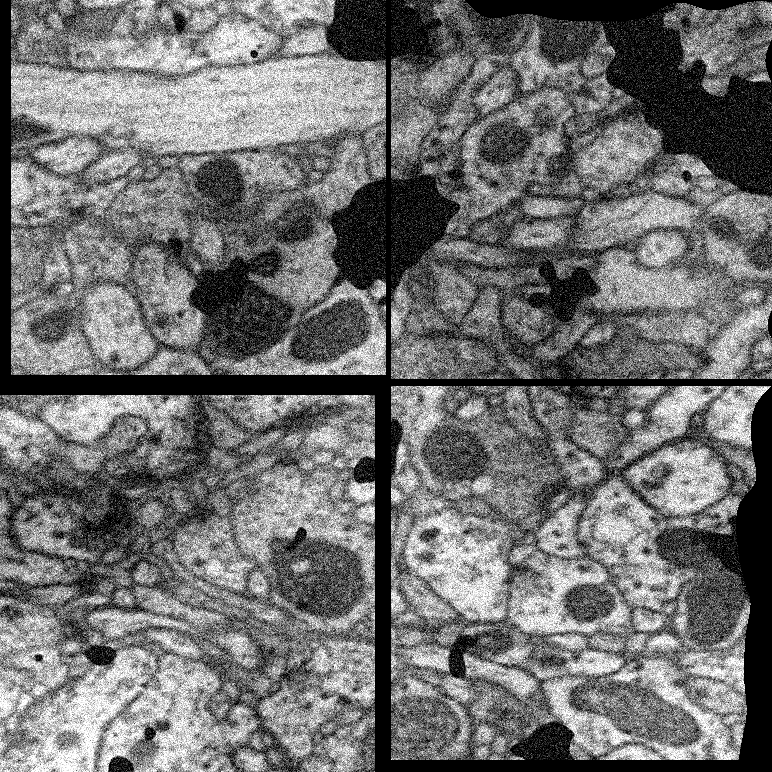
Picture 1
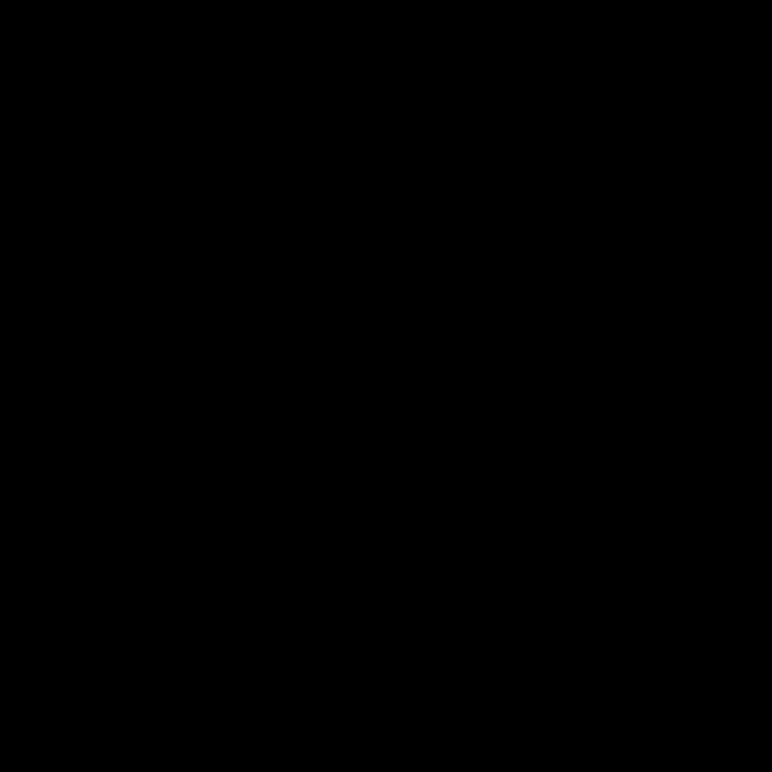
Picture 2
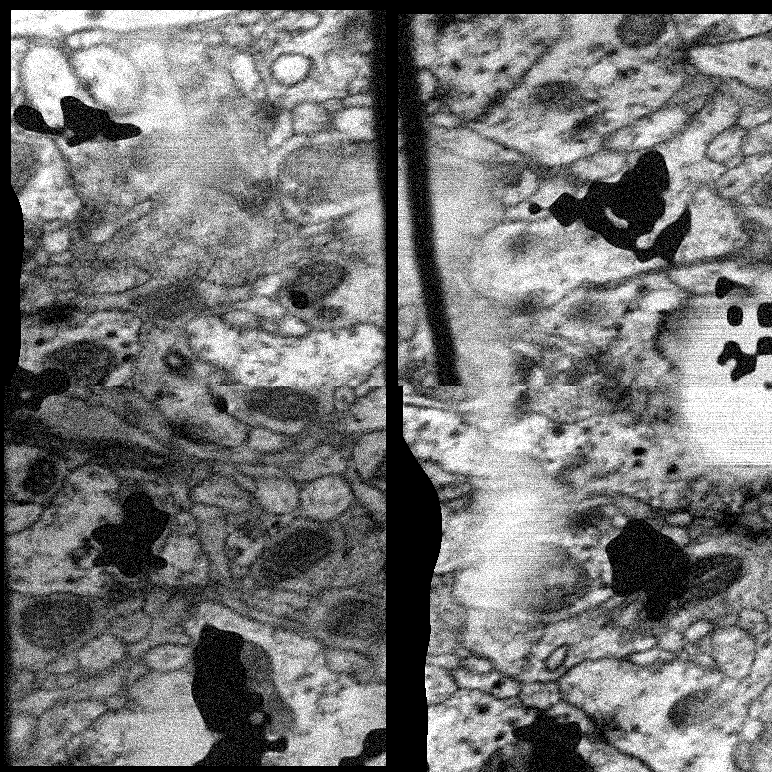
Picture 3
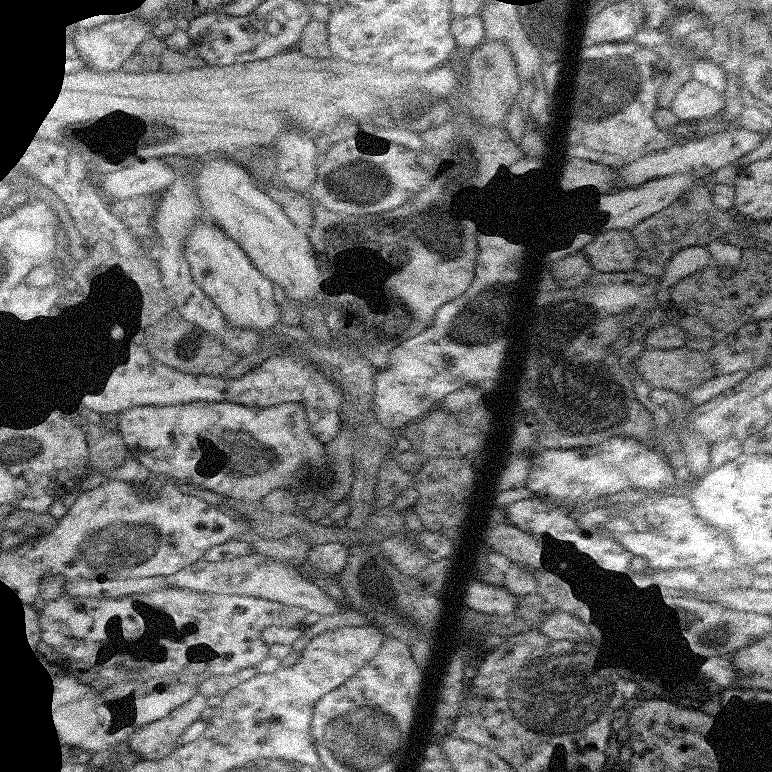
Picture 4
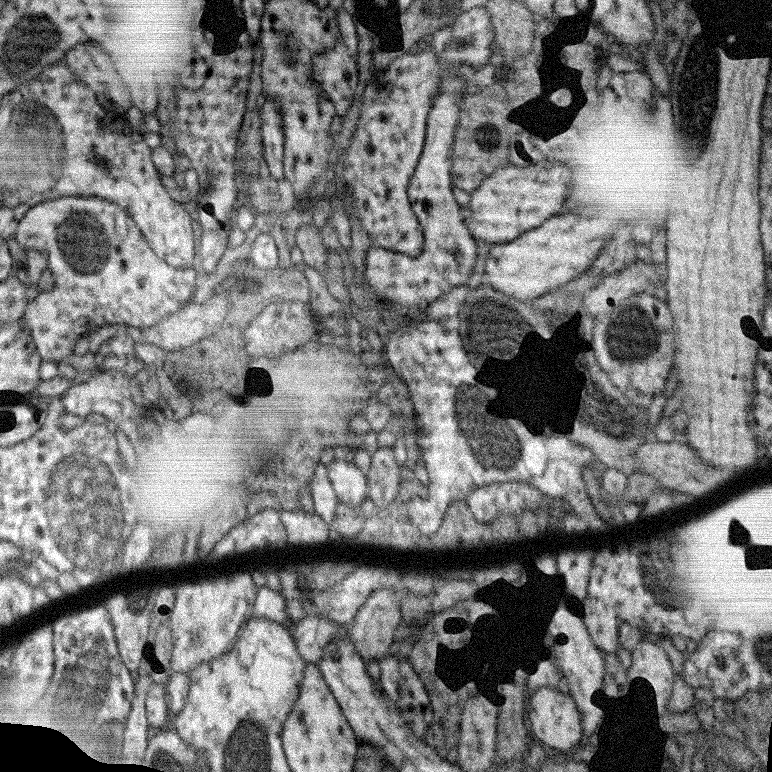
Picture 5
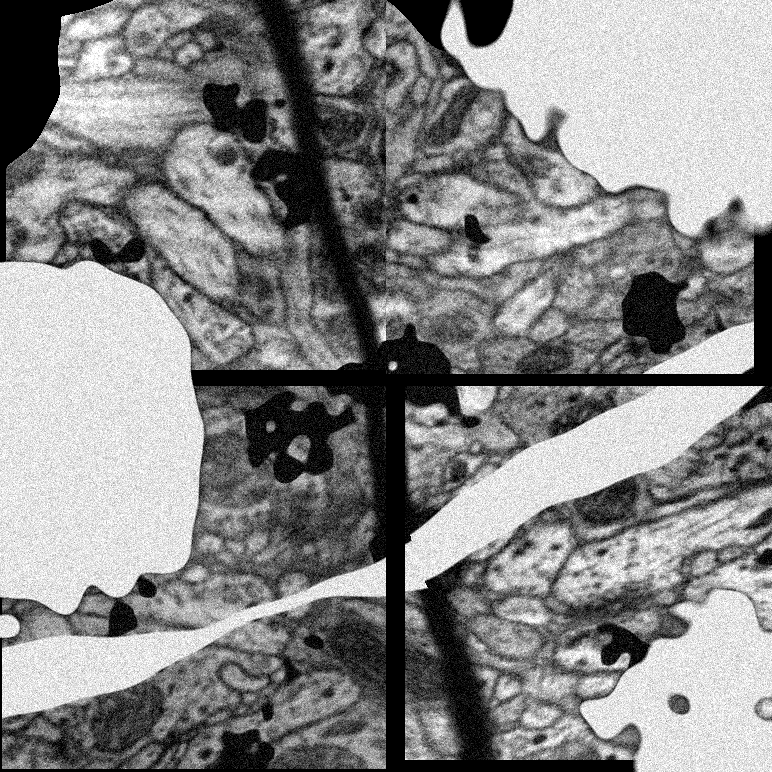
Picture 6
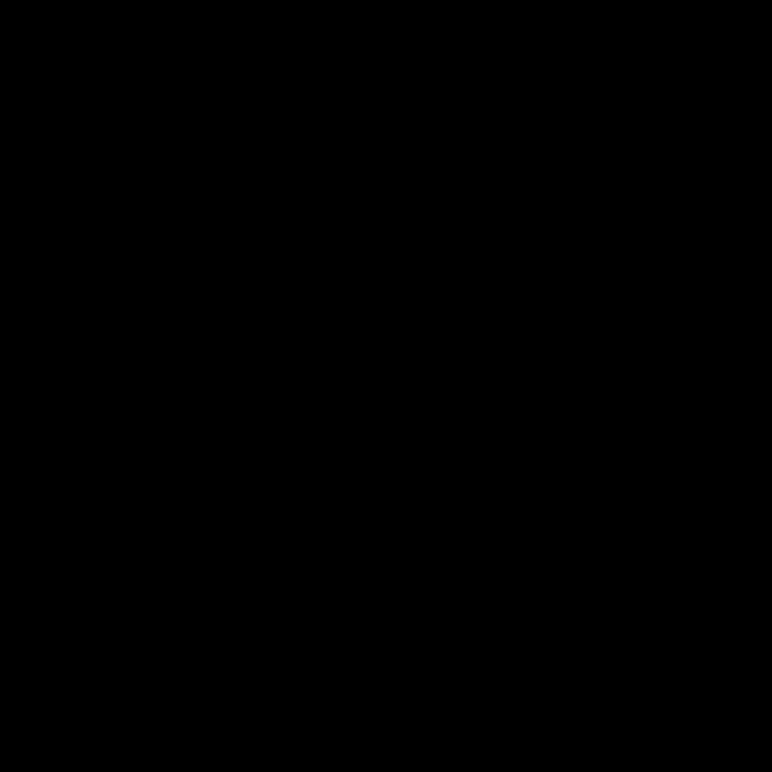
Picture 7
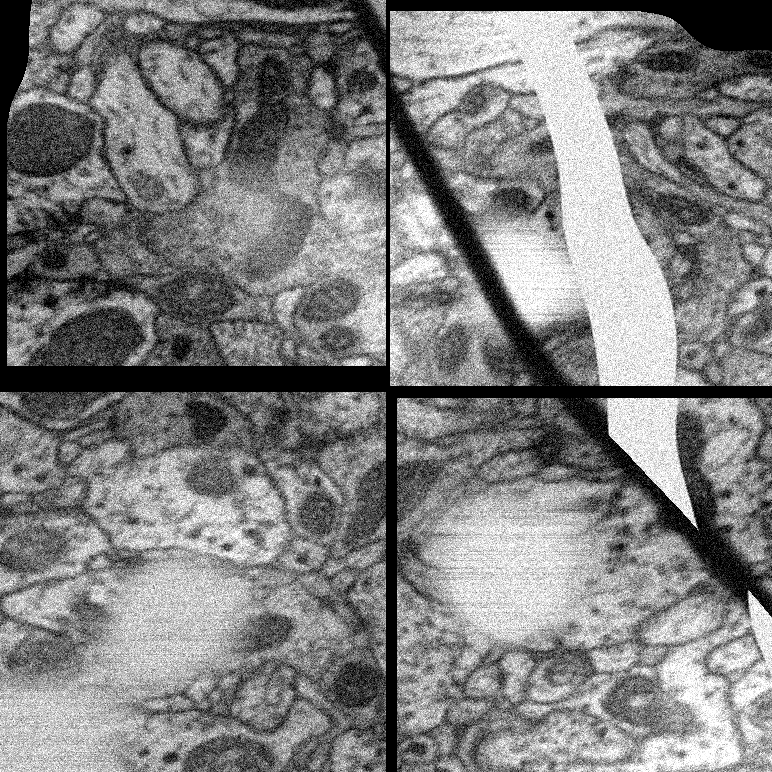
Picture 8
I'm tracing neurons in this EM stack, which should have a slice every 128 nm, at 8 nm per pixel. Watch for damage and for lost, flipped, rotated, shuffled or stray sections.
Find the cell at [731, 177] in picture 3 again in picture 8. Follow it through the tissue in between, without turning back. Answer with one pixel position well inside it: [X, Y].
[761, 678]

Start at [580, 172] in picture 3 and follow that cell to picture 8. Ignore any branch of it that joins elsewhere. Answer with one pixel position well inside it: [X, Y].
[618, 658]

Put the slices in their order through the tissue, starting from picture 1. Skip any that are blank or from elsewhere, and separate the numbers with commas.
1, 5, 4, 6, 8, 3

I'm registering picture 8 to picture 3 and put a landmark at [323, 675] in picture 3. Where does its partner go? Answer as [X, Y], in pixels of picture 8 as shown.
[752, 457]

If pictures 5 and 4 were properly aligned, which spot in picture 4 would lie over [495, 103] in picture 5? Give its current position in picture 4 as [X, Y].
[157, 334]

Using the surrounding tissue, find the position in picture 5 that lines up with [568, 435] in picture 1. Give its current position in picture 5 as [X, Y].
[365, 622]

